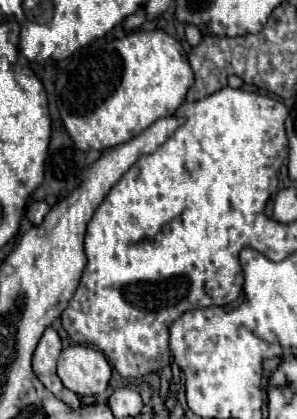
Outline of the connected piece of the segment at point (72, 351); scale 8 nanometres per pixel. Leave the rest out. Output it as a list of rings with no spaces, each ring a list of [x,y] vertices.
[[[68,346],[58,358],[62,384],[78,396],[96,396],[108,388],[112,368],[100,350],[90,346]]]

